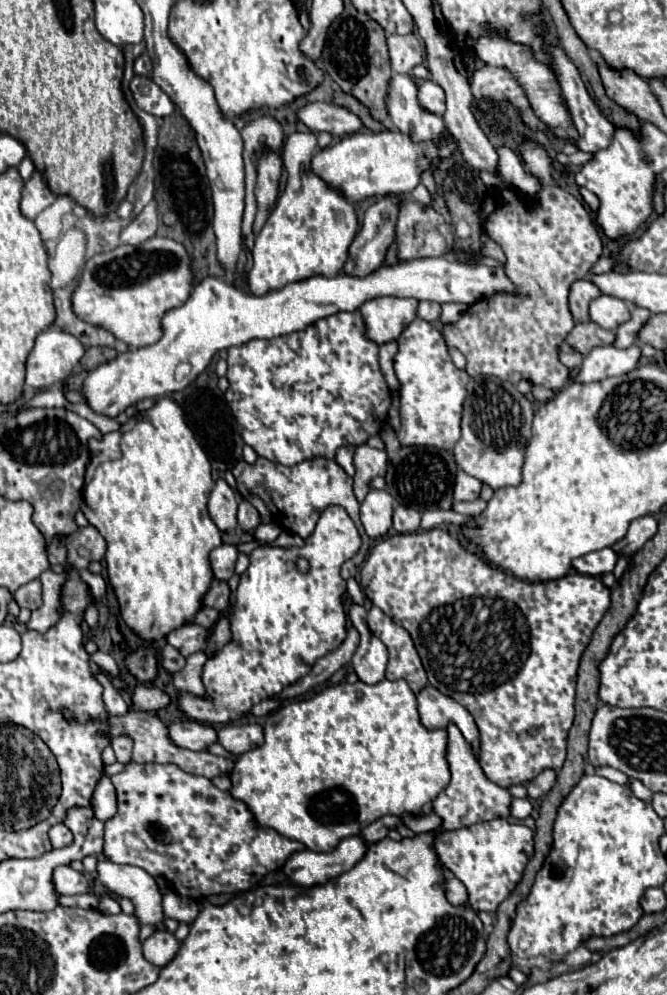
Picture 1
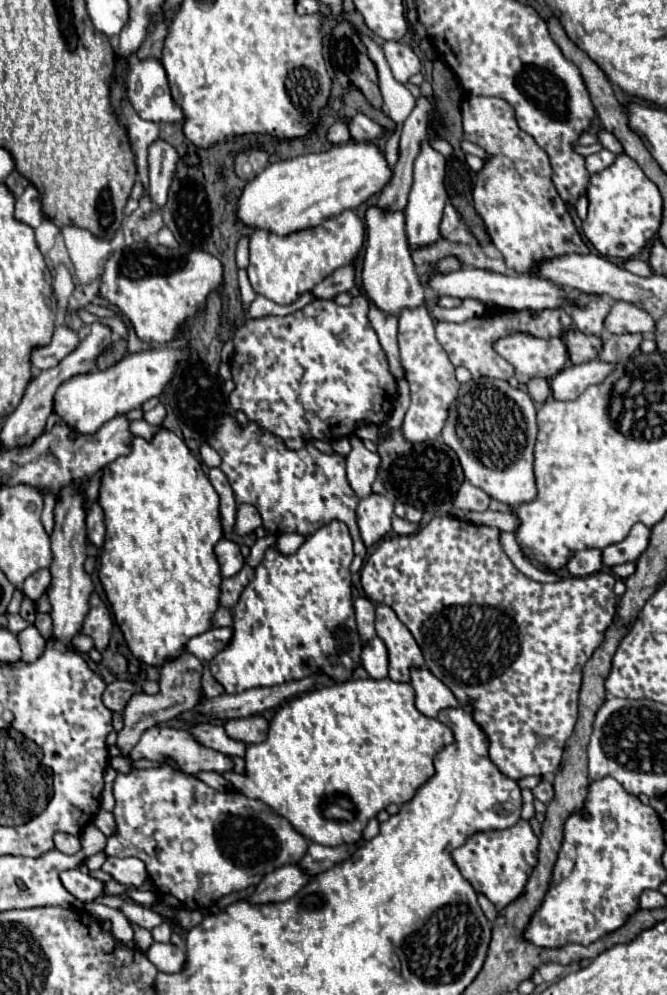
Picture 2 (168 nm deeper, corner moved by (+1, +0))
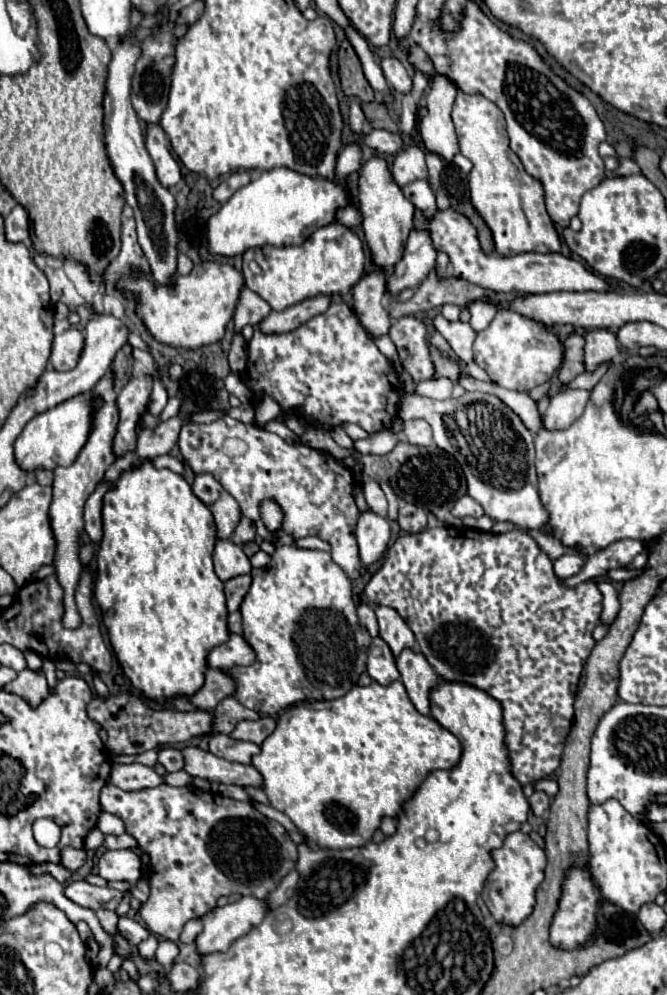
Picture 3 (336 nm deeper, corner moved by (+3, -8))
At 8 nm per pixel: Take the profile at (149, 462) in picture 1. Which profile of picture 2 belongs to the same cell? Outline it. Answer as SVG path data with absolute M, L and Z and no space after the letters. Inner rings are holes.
M160 426L152 440L134 436L130 440L130 454L102 468L98 504L104 510L106 524L98 572L100 582L132 654L146 664L160 666L166 658L180 654L188 638L210 630L208 618L218 608L222 582L214 556L214 544L222 538L218 494L186 442Z

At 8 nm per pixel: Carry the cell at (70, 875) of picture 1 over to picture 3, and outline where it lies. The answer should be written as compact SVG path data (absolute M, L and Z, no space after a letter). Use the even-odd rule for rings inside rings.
M86 880L82 882L72 882L64 894L84 906L84 908L90 908L90 910L98 910L98 908L110 908L110 910L116 910L116 906L120 904L120 900L124 898L124 892L120 890L114 890L114 888L100 888L100 886L92 886L88 884Z

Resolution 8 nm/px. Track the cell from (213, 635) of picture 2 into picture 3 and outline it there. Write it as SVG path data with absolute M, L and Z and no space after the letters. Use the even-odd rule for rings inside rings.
M232 634L228 638L228 642L216 646L210 654L208 654L208 666L210 668L234 668L234 666L250 666L254 662L256 654L250 648L250 644L240 636L240 634Z

